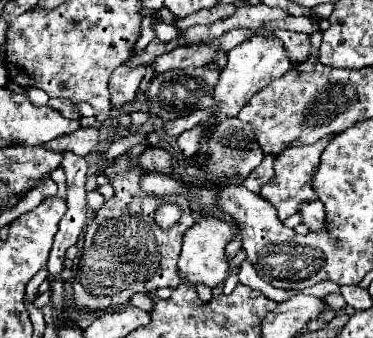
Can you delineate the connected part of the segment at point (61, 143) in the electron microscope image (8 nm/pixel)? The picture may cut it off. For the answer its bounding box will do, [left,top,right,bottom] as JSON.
[43,128,99,156]

